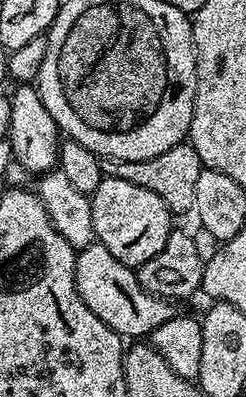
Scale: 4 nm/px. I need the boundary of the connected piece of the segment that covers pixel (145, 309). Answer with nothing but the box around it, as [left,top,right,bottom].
[75,243,173,339]

